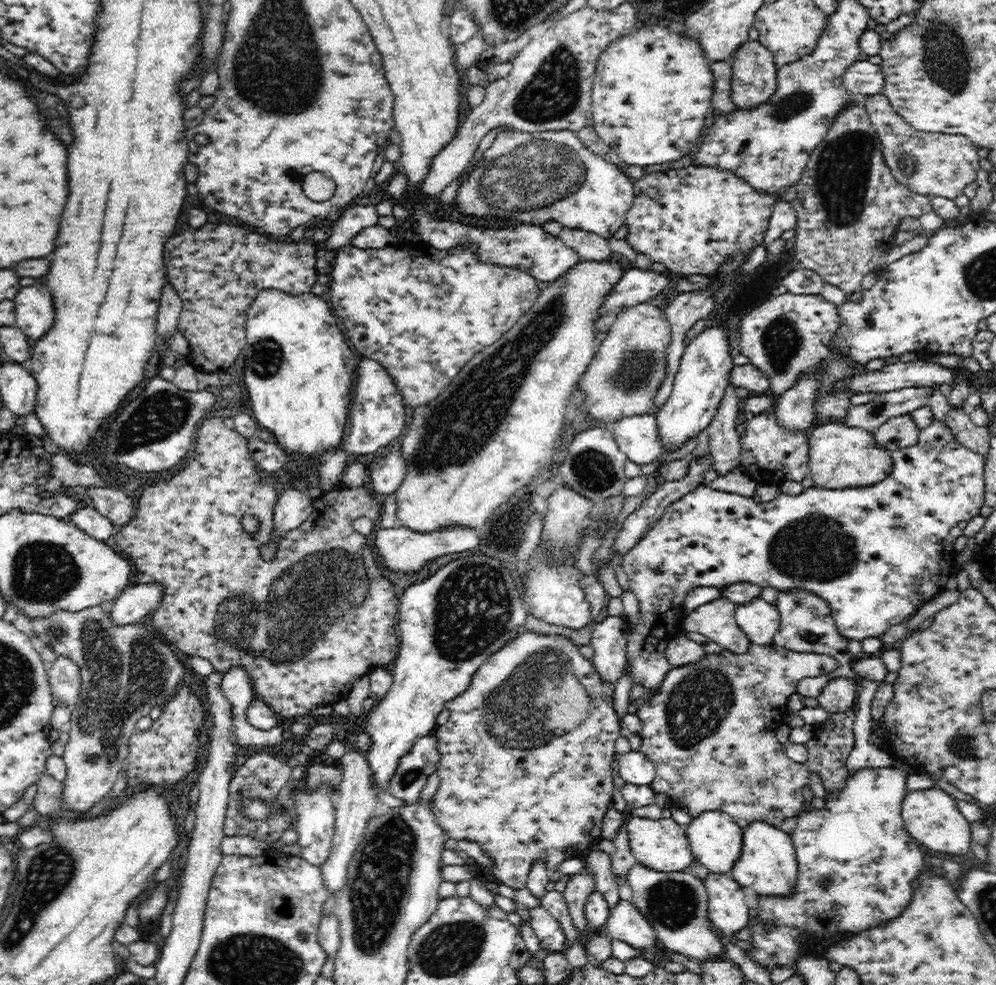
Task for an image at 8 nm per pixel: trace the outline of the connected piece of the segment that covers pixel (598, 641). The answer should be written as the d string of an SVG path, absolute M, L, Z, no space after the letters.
M608 616L594 626L591 635L590 646L594 649L592 666L596 668L602 681L612 685L622 676L626 665L626 628L627 623L622 616Z

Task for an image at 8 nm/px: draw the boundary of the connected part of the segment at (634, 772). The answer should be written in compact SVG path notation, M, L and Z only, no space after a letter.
M629 751L618 758L619 776L626 783L638 786L650 785L656 769L654 763L642 751Z

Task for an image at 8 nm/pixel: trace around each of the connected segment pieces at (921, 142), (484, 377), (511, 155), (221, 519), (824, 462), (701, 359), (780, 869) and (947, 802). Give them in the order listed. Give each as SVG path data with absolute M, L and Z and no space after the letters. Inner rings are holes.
M880 92L865 96L861 103L882 143L882 154L890 173L912 192L927 196L943 196L954 200L972 184L980 170L979 146L961 135L920 132L908 125Z
M580 260L572 270L562 274L560 278L552 282L551 285L540 289L540 296L534 300L534 304L516 324L510 328L502 338L498 338L494 344L486 346L484 350L474 355L474 358L465 364L464 368L458 372L456 378L444 388L444 392L434 400L424 405L424 410L420 414L413 414L412 422L408 424L408 432L401 440L401 453L406 461L406 478L396 490L396 517L399 525L406 527L416 533L434 533L443 529L455 527L468 527L480 530L484 522L500 510L520 488L526 487L532 479L536 478L542 468L549 467L555 453L554 446L556 440L560 438L564 414L566 414L566 402L572 398L575 385L580 381L581 376L586 372L588 364L596 354L597 343L594 337L594 322L598 319L599 310L603 305L606 295L609 295L611 288L624 276L621 266L617 261L610 260Z
M506 128L498 131L493 143L484 151L483 161L460 185L450 210L455 215L500 218L526 225L542 226L548 221L558 221L564 227L590 231L609 239L625 224L634 195L633 179L624 173L623 166L592 153L578 138L576 131L552 130L530 134Z
M222 417L204 419L197 428L194 438L194 460L182 470L177 476L170 480L162 480L156 486L143 488L142 496L138 500L138 508L134 518L120 528L114 534L114 542L118 553L122 554L134 568L131 584L150 584L159 582L161 584L162 600L158 608L147 617L150 626L168 640L183 657L200 656L211 662L213 670L221 676L233 666L244 667L248 671L250 680L254 684L257 698L261 698L270 705L281 718L298 718L303 714L310 714L311 710L318 705L332 705L340 699L346 699L348 692L354 683L364 674L375 669L375 667L390 668L398 656L400 643L398 642L398 588L392 586L394 580L387 578L378 570L378 564L374 566L374 552L372 546L368 545L367 536L363 536L354 530L353 522L357 518L368 518L374 524L380 520L382 504L380 499L368 491L365 487L347 488L346 486L334 488L326 493L323 501L316 506L316 512L311 515L298 529L288 532L278 540L278 550L274 560L264 560L261 557L260 546L269 543L274 530L274 507L279 495L267 476L258 471L256 462L250 457L246 438L242 437L236 429L230 429L224 425ZM247 516L256 517L260 520L260 528L256 534L249 534L242 527L242 520Z
M828 420L817 423L808 431L809 475L816 486L828 490L870 486L886 480L893 468L892 453L881 447L874 435Z
M713 326L704 328L685 346L671 394L665 404L654 412L658 436L664 449L676 452L688 438L695 438L702 430L707 430L712 422L725 390L730 385L730 371L734 366L728 341L726 327Z
M766 821L751 822L743 828L742 852L729 876L742 888L748 886L758 895L791 897L798 876L798 861L791 836Z
M939 787L907 791L901 817L908 834L926 848L946 854L971 854L970 823L958 810L957 802Z

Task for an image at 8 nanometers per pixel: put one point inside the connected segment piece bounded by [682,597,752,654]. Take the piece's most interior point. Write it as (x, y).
(716, 620)

